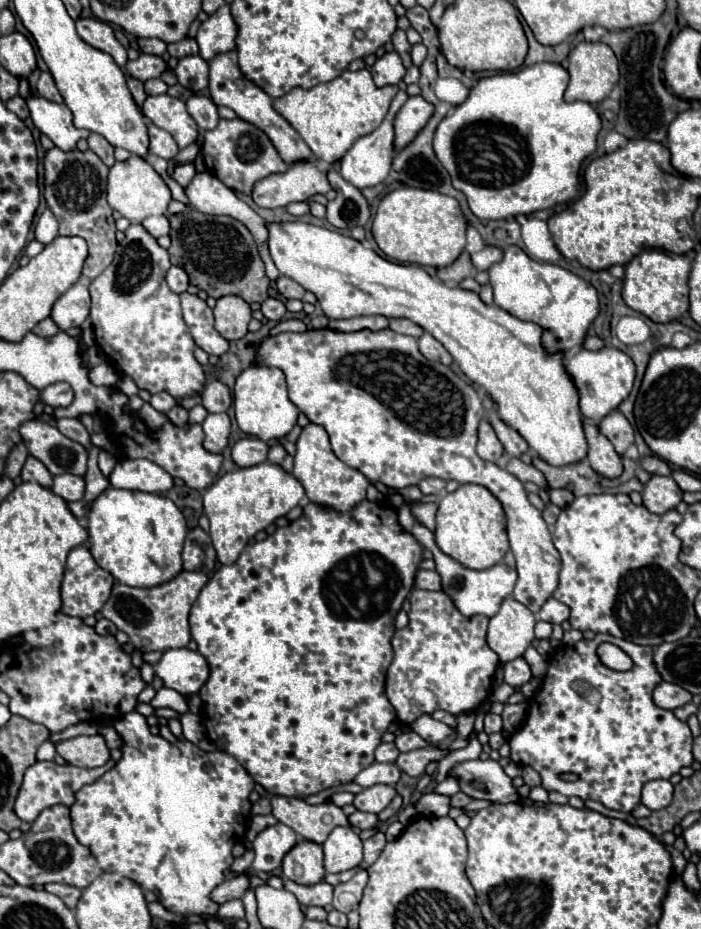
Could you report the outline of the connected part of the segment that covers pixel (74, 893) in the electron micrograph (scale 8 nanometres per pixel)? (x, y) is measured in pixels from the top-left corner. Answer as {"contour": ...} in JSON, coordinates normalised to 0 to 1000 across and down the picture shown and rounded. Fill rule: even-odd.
{"contour":[[[66,952],[63,956],[66,956],[68,960],[74,960],[74,962],[80,962],[100,980],[108,977],[111,967],[114,967],[114,962],[117,962],[114,956],[106,956],[106,954],[97,954],[97,952]]]}

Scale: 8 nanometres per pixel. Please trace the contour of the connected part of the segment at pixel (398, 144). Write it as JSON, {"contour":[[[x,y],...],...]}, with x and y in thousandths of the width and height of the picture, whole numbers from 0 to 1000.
{"contour":[[[585,103],[562,127],[562,161],[571,161],[576,159],[576,155],[585,155],[596,146],[599,138],[608,136],[616,121],[619,114],[602,103]]]}

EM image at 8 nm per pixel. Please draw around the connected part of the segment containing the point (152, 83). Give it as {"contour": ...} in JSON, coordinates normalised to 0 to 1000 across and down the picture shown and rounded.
{"contour":[[[217,84],[217,86],[205,88],[205,97],[211,103],[217,103],[217,101],[234,101],[240,97],[240,93],[228,84]]]}

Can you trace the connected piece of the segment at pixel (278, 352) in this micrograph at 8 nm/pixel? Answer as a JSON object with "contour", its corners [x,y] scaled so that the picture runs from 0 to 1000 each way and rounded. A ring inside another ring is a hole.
{"contour":[[[456,353],[456,355],[437,355],[437,357],[402,357],[402,360],[394,360],[394,362],[385,362],[379,364],[368,377],[365,377],[365,383],[362,383],[362,392],[368,394],[382,394],[382,396],[399,396],[408,405],[408,411],[411,411],[411,426],[414,431],[428,439],[428,443],[437,446],[437,450],[445,454],[445,456],[454,456],[459,459],[468,469],[471,469],[471,476],[474,476],[474,484],[476,489],[494,497],[496,502],[514,506],[528,519],[545,519],[556,525],[579,525],[579,523],[588,523],[588,521],[596,521],[602,515],[613,515],[613,512],[622,512],[622,515],[631,515],[631,517],[650,517],[656,521],[665,521],[665,519],[673,519],[673,521],[685,521],[685,523],[693,523],[719,545],[719,551],[722,551],[722,558],[725,558],[725,579],[728,579],[728,592],[733,594],[736,598],[736,614],[739,614],[739,624],[736,624],[736,631],[733,631],[733,644],[739,648],[745,648],[748,652],[753,652],[762,661],[770,659],[773,650],[790,639],[790,635],[796,633],[796,616],[799,616],[799,596],[796,592],[790,590],[787,586],[787,577],[785,577],[785,571],[779,566],[779,562],[773,560],[773,551],[765,549],[753,534],[750,534],[750,527],[748,527],[748,521],[730,512],[728,508],[716,506],[713,502],[708,502],[705,497],[693,497],[688,495],[682,489],[679,489],[679,474],[682,474],[682,454],[690,450],[690,439],[688,439],[688,433],[685,433],[685,426],[682,422],[665,413],[656,405],[650,405],[639,394],[628,392],[628,390],[616,390],[611,385],[605,385],[596,377],[596,364],[591,362],[576,362],[576,360],[568,360],[568,357],[559,357],[556,353],[548,353],[548,355],[511,355],[511,357],[479,357],[474,353]]]}

